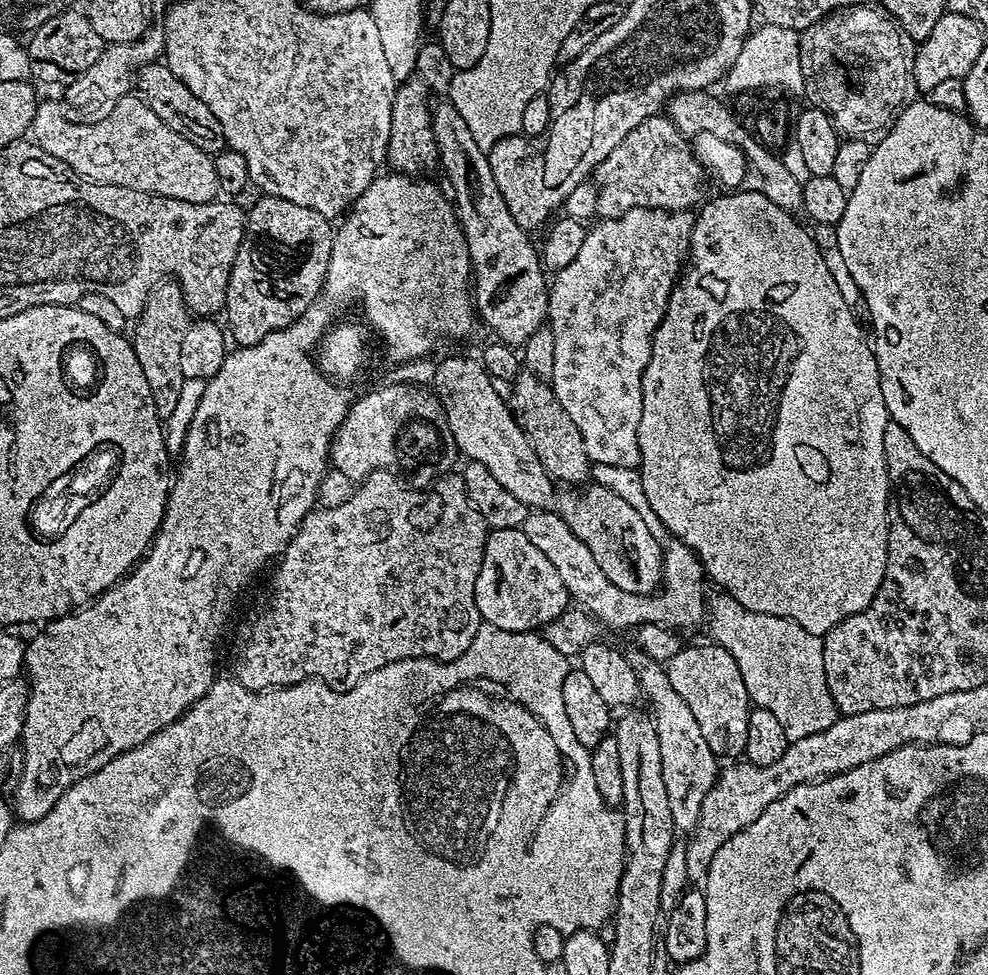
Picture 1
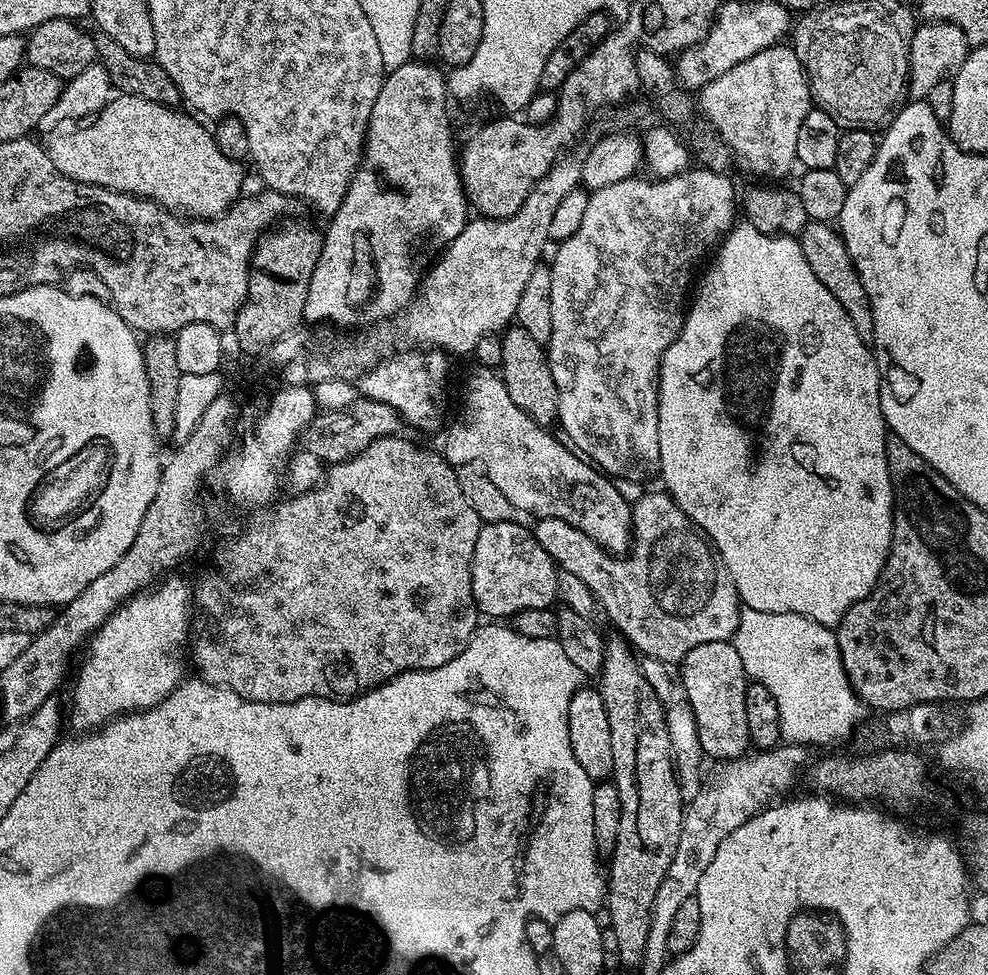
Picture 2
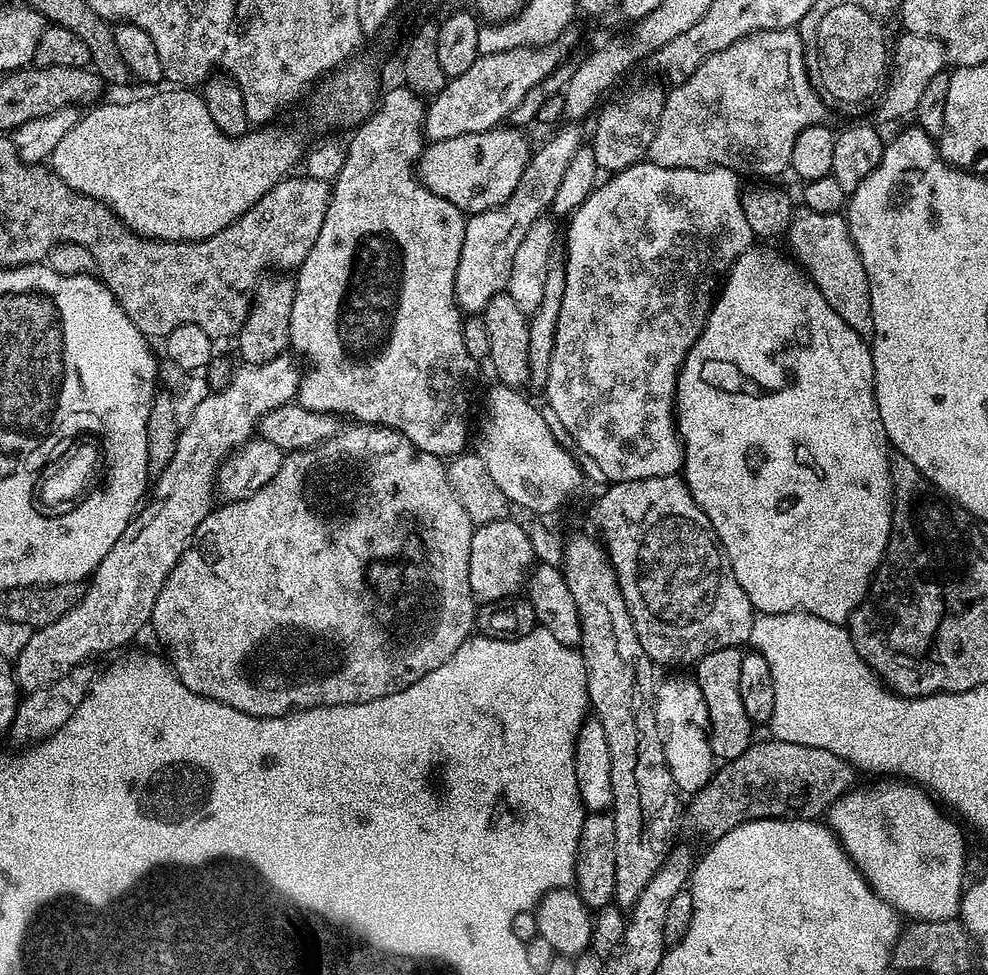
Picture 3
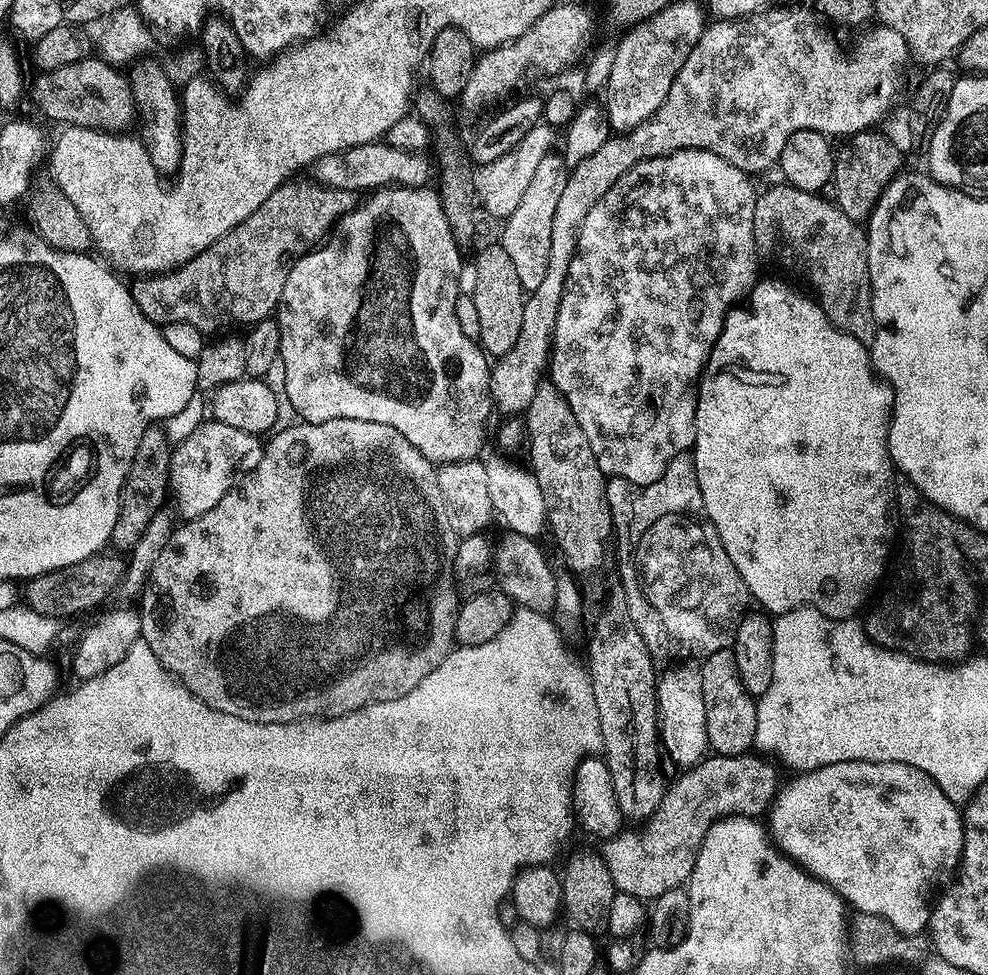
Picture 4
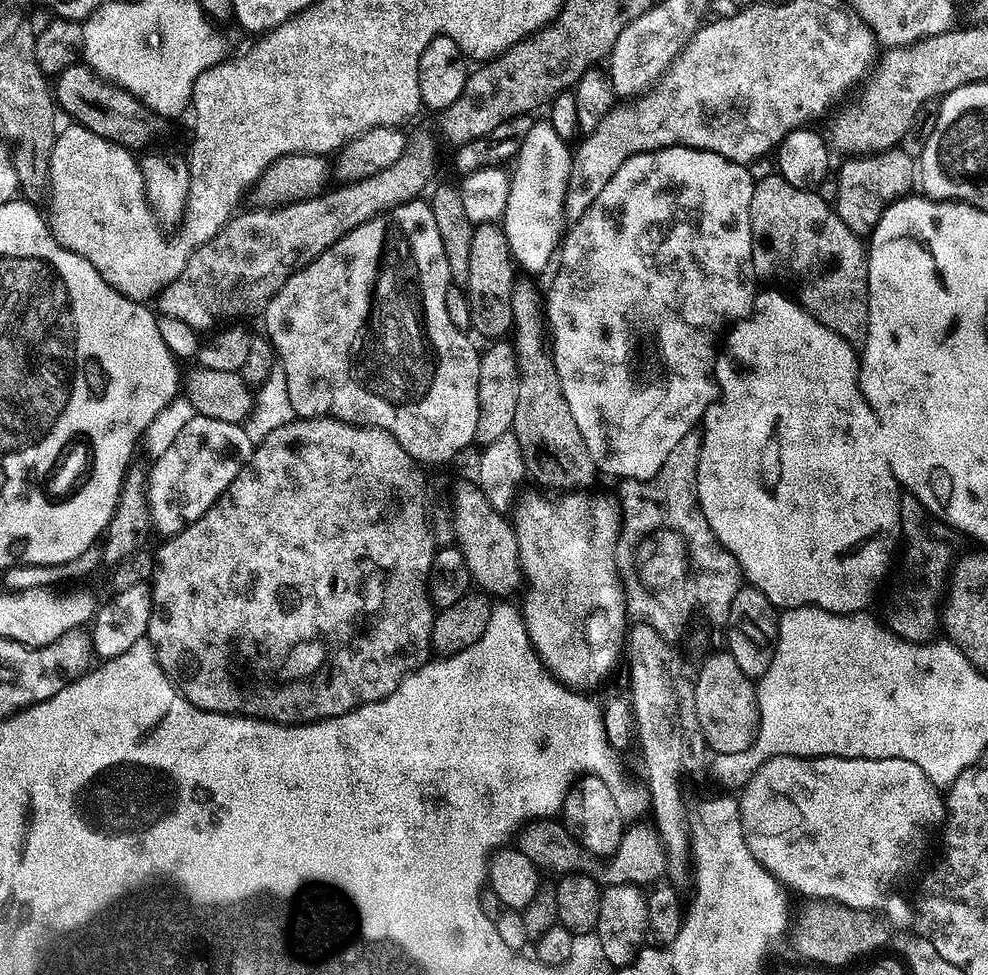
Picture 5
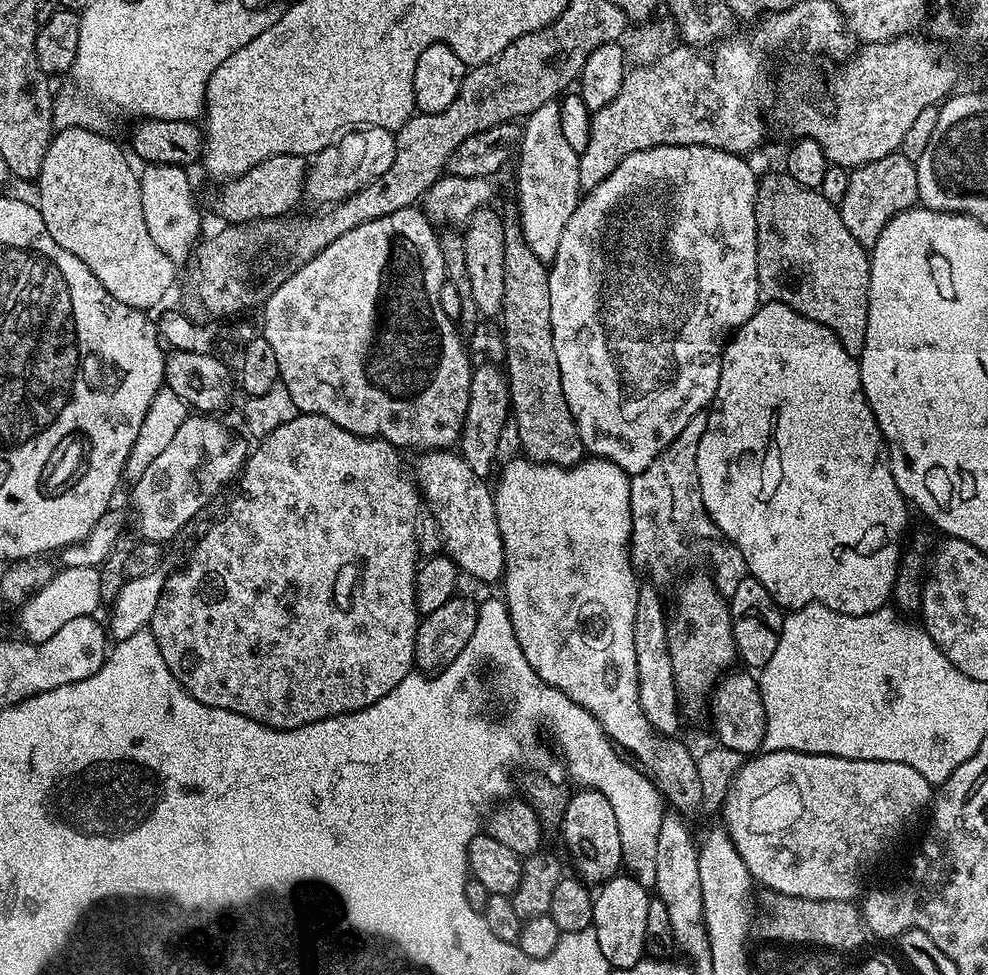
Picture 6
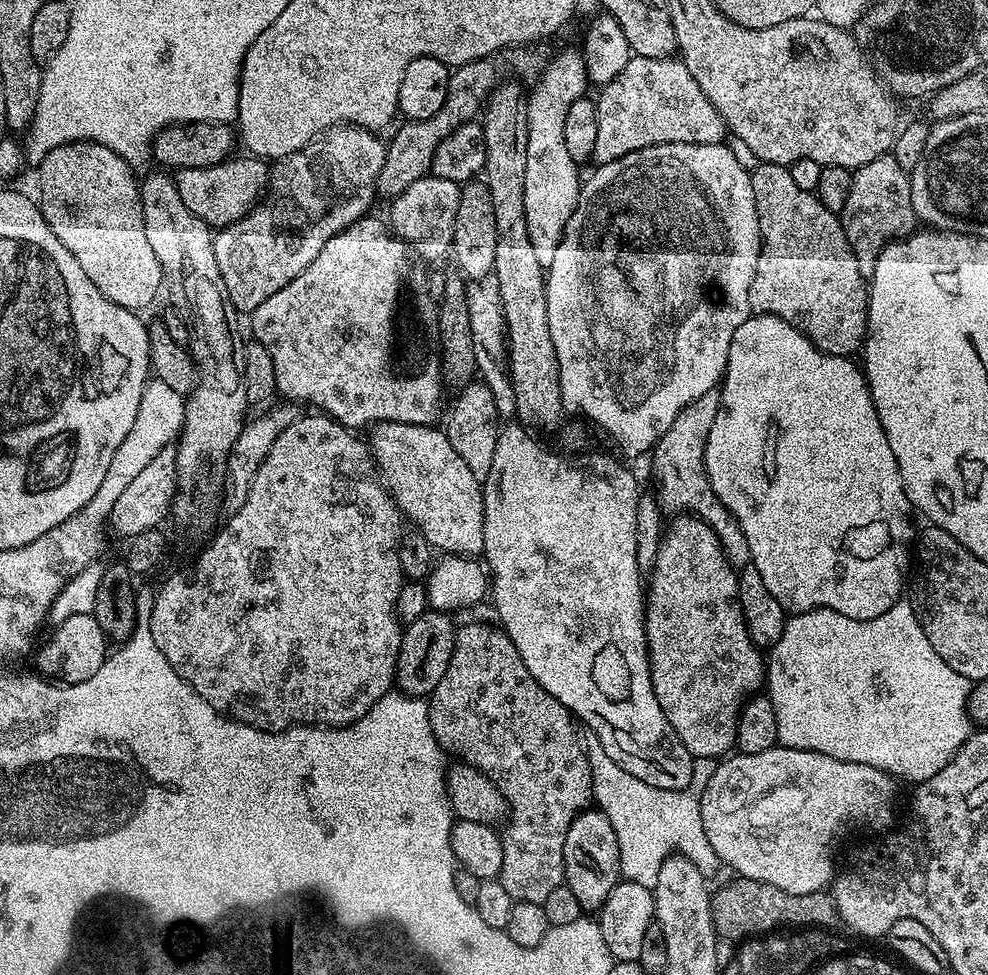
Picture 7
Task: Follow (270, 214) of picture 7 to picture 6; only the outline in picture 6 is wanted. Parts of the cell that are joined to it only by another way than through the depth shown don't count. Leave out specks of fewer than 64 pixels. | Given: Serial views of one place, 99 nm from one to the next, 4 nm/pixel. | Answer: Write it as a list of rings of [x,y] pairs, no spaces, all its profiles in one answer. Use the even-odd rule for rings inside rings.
[[[360,126],[345,131],[307,161],[303,195],[309,196],[316,204],[322,204],[320,206],[340,204],[346,198],[356,196],[370,182],[374,182],[374,178],[386,174],[386,170],[390,170],[390,162],[394,162],[395,149],[393,129]]]

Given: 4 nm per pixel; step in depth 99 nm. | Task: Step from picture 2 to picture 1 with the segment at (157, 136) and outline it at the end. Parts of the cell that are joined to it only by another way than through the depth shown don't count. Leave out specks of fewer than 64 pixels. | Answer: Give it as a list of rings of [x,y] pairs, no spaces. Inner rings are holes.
[[[139,95],[123,96],[108,116],[93,119],[91,122],[80,122],[84,124],[71,124],[70,121],[64,120],[65,109],[57,104],[37,103],[30,136],[40,149],[50,154],[53,160],[60,161],[63,167],[72,169],[77,176],[86,180],[96,180],[99,184],[156,192],[160,196],[178,198],[182,202],[195,204],[207,204],[217,195],[215,159],[198,146],[194,146],[194,142],[187,136],[170,130],[170,126],[166,126],[166,122],[162,122],[162,118],[158,118],[158,114],[154,114],[154,110],[150,110],[150,106],[146,106]]]

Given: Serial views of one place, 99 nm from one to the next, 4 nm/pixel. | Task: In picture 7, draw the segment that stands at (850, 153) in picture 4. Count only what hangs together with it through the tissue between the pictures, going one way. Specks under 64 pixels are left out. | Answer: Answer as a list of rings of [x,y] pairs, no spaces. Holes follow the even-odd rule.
[[[887,154],[868,162],[852,173],[850,198],[839,213],[840,225],[858,258],[858,266],[865,278],[876,269],[885,246],[917,231],[918,221],[912,201],[912,177],[909,169],[898,166],[895,156]]]

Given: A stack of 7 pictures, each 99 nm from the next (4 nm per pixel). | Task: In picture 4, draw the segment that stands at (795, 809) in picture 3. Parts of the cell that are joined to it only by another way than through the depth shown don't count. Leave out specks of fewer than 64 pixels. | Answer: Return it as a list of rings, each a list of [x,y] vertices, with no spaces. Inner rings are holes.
[[[708,754],[699,764],[681,771],[676,781],[669,783],[664,789],[664,797],[656,813],[649,817],[641,836],[632,836],[624,844],[624,849],[616,848],[607,853],[608,869],[616,883],[617,893],[632,895],[643,902],[657,900],[666,890],[684,888],[696,870],[696,859],[700,853],[702,842],[710,830],[726,816],[751,816],[760,818],[771,809],[776,798],[778,785],[781,783],[771,759],[763,755],[745,754],[742,756],[717,756]]]

